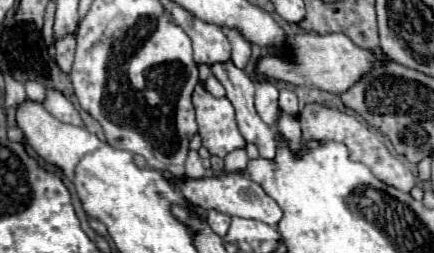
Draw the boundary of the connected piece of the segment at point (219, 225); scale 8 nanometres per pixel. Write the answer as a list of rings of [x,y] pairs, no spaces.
[[[209,210],[209,212],[207,212],[207,222],[209,222],[209,226],[211,226],[211,230],[213,230],[215,234],[225,236],[227,230],[229,230],[229,222],[231,222],[231,218],[229,218],[227,214],[217,212],[217,210]]]

